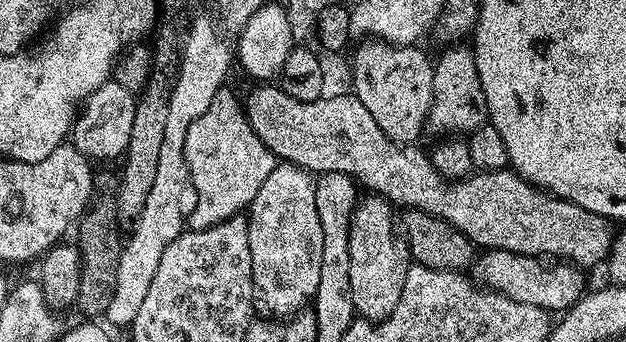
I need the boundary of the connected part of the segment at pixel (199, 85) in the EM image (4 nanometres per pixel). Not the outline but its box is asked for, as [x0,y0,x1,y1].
[103,18,235,326]

